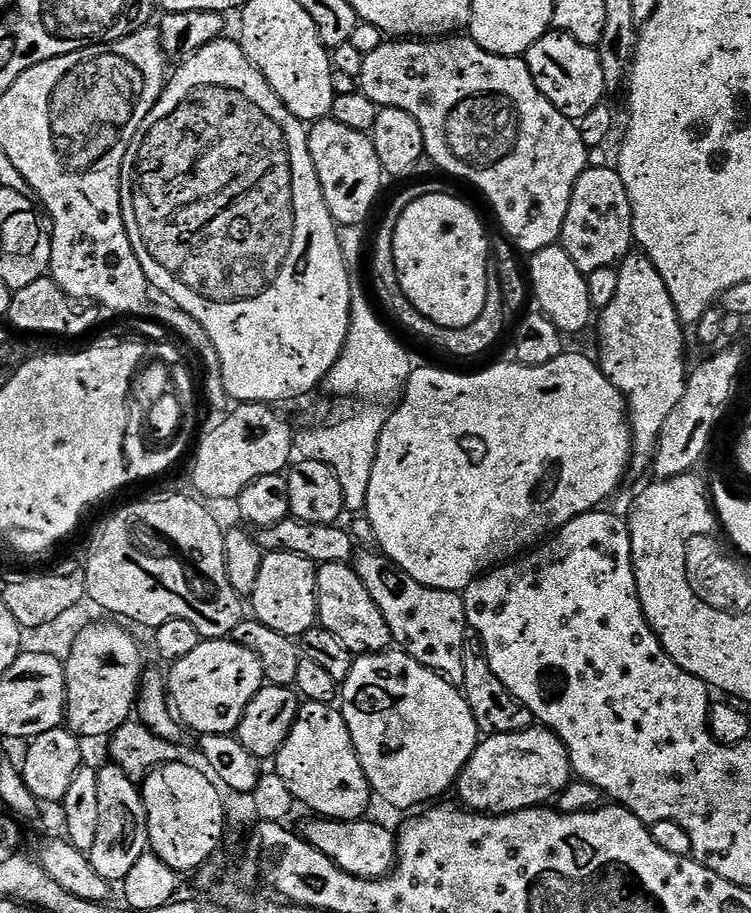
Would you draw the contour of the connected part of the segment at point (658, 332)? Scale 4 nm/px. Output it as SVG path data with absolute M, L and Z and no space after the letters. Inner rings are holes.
M633 250L620 261L618 265L618 291L614 294L614 299L611 300L610 306L602 309L598 316L598 324L600 320L600 356L598 355L598 363L600 369L606 374L606 378L610 378L610 382L614 382L614 386L619 390L628 405L628 415L632 425L632 450L633 455L631 467L644 468L649 467L650 457L655 453L659 442L660 431L663 423L666 422L667 415L670 414L680 403L684 394L684 387L688 381L690 368L689 365L684 365L684 332L685 325L681 324L680 316L676 313L674 302L670 298L670 290L666 290L666 282L662 282L662 274L654 266L652 259L639 250Z

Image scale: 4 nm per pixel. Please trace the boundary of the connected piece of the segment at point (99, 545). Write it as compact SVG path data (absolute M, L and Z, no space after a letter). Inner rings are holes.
M168 496L165 500L140 500L118 509L92 536L84 568L87 599L92 599L102 611L113 612L113 617L124 622L133 620L149 630L171 620L185 620L203 639L231 637L232 631L246 619L246 600L230 586L230 574L226 574L225 529L196 500Z

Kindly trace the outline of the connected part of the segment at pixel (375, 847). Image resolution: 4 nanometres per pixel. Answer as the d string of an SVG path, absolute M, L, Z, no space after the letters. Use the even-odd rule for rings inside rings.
M312 818L302 835L341 870L358 878L378 880L381 876L389 875L398 864L398 840L393 829L391 832L388 828L376 828L372 818L349 821Z

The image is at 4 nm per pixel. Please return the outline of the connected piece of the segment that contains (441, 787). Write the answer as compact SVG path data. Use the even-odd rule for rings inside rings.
M385 650L383 652L369 652L367 654L360 654L355 657L352 661L352 669L350 670L350 674L347 676L346 679L342 682L342 699L339 701L338 707L340 710L340 713L344 716L344 720L348 723L348 729L350 730L350 738L354 742L354 746L356 747L356 753L358 754L358 758L362 762L362 770L366 774L366 778L368 779L368 784L370 787L372 787L373 793L377 797L380 796L382 799L385 800L386 803L389 804L392 808L416 808L419 806L419 804L427 805L429 802L427 800L432 800L435 798L435 796L440 796L443 794L444 791L451 789L453 785L455 785L456 779L460 776L460 771L464 769L466 766L466 762L469 760L470 757L474 754L474 750L476 749L477 744L480 743L482 739L482 733L480 731L480 727L477 726L477 724L474 722L474 714L470 710L470 706L468 705L468 700L463 694L463 691L457 685L453 684L452 681L444 679L443 676L440 675L440 673L435 672L434 670L430 670L426 666L422 666L419 664L415 658L412 656L409 656L407 652L403 650L395 650L396 652L392 652L393 650Z

